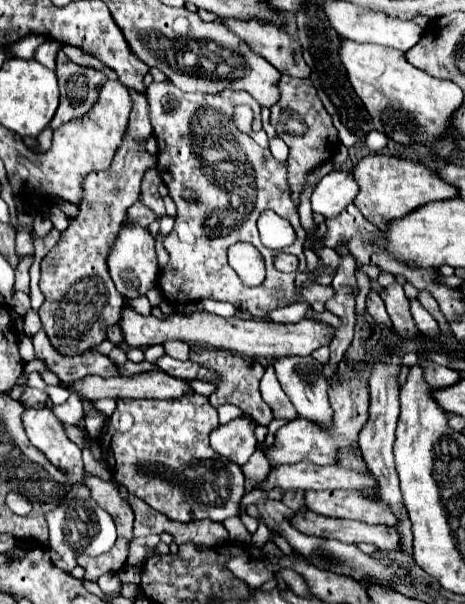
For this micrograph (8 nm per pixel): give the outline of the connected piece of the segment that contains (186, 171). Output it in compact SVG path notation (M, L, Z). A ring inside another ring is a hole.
M169 79L163 83L153 81L147 87L147 97L149 97L149 107L151 107L151 125L153 125L153 135L159 143L159 153L157 153L157 171L161 173L163 183L169 189L169 195L173 197L177 205L177 219L173 231L165 237L165 249L169 251L169 265L163 271L163 277L159 277L159 289L171 303L193 303L199 301L201 297L215 299L215 301L229 301L237 309L249 311L257 319L269 319L269 313L277 307L285 307L293 303L295 297L295 275L305 269L305 255L303 255L303 243L305 243L305 231L299 223L299 213L297 213L297 203L291 199L291 189L287 185L287 161L279 163L269 149L259 147L251 135L241 133L235 125L233 111L237 105L245 103L253 109L253 131L261 129L261 111L259 103L245 91L233 91L233 89L223 89L221 93L183 93L177 89ZM185 191L193 191L197 195L195 201L183 199ZM265 209L273 209L279 217L287 219L295 233L295 245L289 245L283 249L283 253L291 253L299 257L299 269L295 273L281 273L275 269L273 259L277 257L277 251L267 249L259 241L259 231L257 231L257 219ZM247 241L253 243L261 255L267 261L267 277L261 287L245 287L237 273L227 265L227 249L233 243ZM285 291L283 297L275 297L273 293Z

